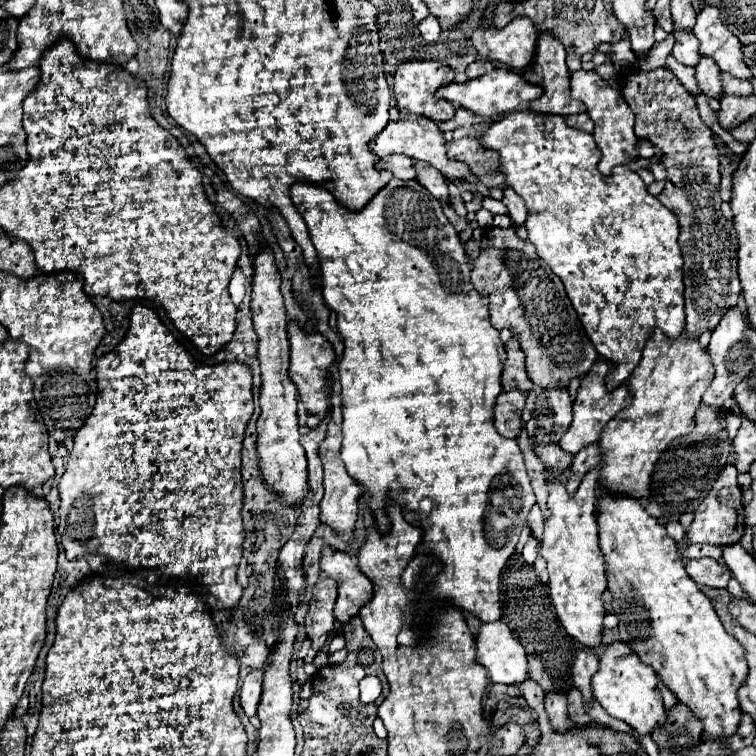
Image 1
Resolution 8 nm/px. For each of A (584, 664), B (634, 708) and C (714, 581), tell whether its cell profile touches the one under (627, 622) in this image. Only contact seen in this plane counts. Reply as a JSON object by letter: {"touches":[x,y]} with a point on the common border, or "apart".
{"A":"apart","B":{"touches":[639,658]},"C":{"touches":[689,575]}}

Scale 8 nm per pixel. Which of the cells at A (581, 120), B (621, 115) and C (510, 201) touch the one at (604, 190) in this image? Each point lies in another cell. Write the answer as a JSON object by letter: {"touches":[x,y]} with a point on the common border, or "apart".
{"A":{"touches":[575,127]},"B":{"touches":[600,159]},"C":{"touches":[522,198]}}

